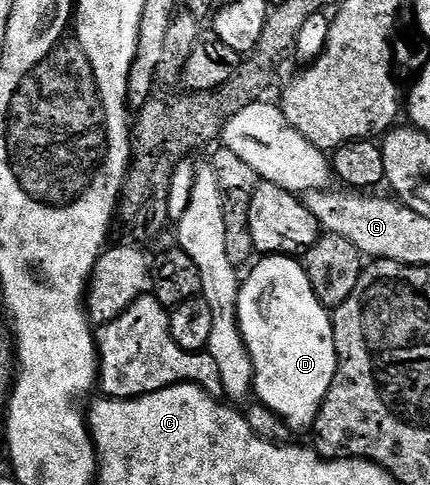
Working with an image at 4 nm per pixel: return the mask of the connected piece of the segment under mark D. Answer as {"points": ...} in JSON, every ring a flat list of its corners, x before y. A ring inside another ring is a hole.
{"points":[[285,254,263,256,258,261,250,267,251,275,242,279,238,304,239,331,255,365,253,394,259,397,258,405,271,409,292,432,310,431,339,367,333,314,315,294,302,261]]}

